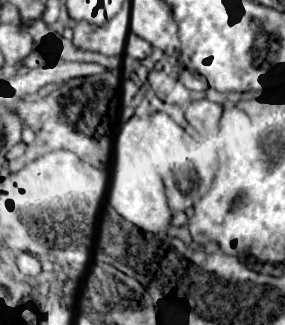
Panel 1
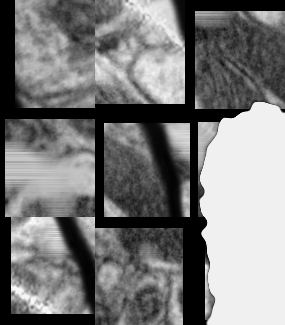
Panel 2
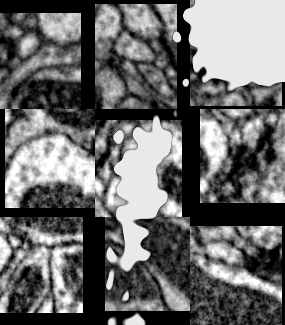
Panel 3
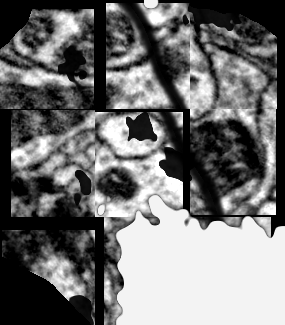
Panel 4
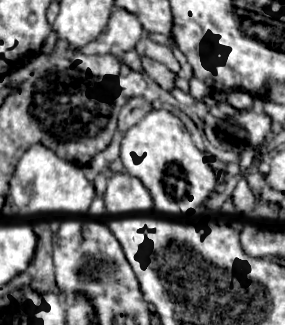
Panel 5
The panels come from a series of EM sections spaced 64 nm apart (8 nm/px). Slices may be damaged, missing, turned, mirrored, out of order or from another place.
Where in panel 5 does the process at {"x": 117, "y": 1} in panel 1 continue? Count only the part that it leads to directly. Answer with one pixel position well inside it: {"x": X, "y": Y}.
{"x": 85, "y": 11}

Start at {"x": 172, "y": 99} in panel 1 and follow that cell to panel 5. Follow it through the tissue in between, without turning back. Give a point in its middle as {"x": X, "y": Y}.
{"x": 161, "y": 74}

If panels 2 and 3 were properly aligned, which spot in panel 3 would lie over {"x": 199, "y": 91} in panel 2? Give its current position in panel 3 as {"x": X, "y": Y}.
{"x": 69, "y": 284}

